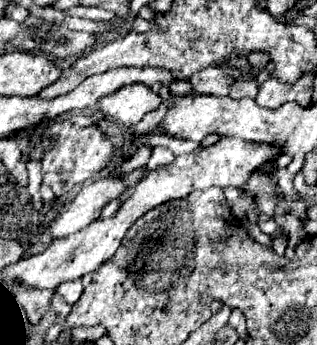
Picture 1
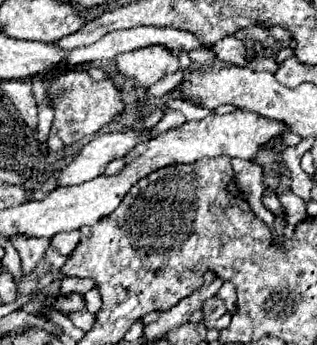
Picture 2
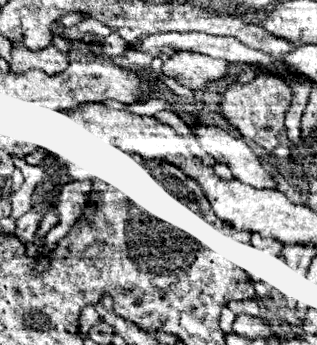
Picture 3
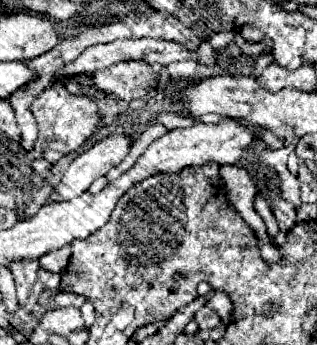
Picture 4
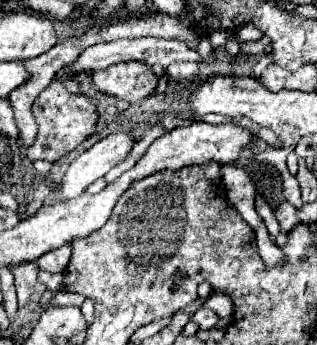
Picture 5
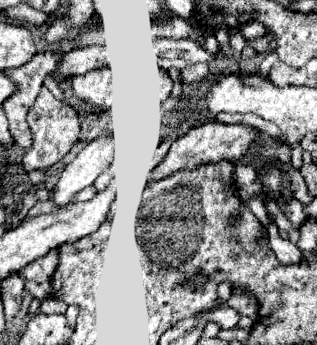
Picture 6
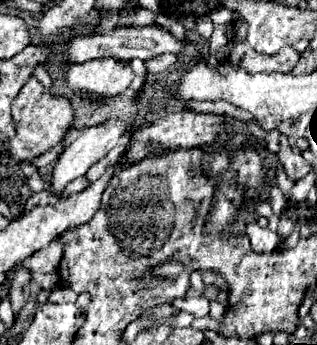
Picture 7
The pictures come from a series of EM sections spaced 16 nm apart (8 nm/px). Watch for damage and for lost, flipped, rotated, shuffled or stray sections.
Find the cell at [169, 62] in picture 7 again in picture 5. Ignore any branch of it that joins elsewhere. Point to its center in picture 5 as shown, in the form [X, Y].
[183, 71]

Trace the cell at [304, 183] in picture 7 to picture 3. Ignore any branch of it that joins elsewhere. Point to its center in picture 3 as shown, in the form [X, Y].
[6, 226]

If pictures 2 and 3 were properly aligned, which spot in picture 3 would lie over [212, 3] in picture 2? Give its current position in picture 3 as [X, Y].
[132, 4]

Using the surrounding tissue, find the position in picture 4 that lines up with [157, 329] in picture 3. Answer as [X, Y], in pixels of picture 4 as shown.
[155, 319]

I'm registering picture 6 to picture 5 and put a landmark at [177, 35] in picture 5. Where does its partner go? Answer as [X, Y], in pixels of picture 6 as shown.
[186, 36]

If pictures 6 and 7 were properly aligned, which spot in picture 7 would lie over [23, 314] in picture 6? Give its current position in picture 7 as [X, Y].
[30, 304]

